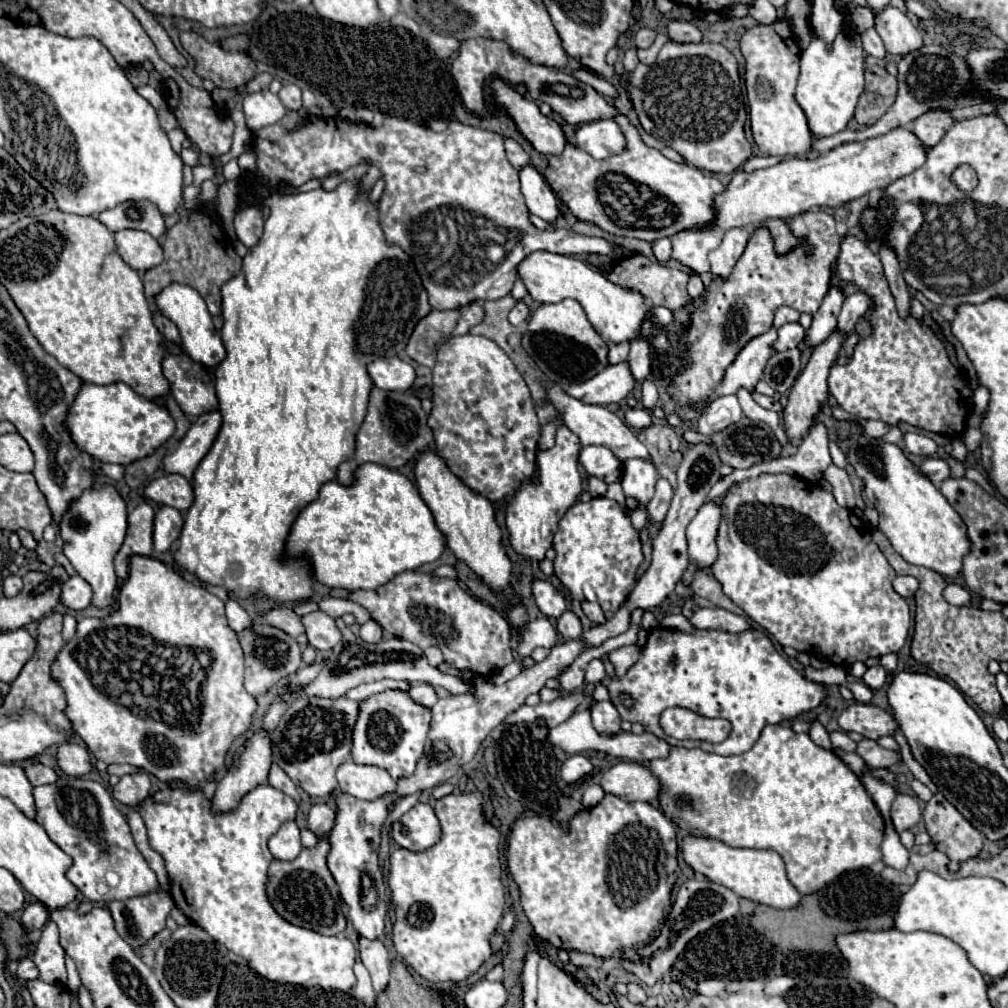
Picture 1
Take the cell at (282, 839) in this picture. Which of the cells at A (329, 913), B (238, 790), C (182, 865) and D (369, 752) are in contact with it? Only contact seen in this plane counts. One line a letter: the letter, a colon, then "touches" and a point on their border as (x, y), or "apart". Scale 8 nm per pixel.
A: touches (289, 860)
B: apart
C: touches (274, 834)
D: apart

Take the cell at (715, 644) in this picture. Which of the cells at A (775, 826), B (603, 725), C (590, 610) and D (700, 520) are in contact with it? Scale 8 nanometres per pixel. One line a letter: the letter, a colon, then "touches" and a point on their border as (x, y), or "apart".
A: touches (731, 754)
B: touches (616, 709)
C: apart
D: apart

